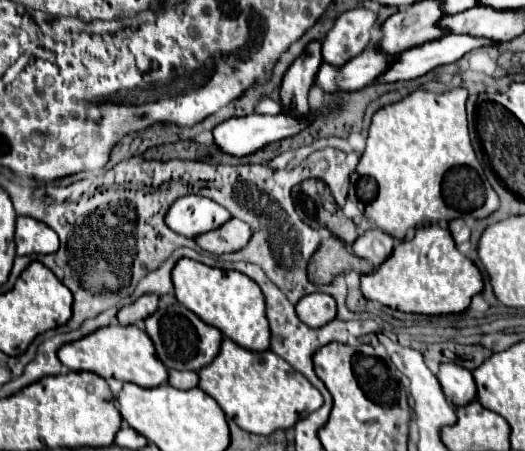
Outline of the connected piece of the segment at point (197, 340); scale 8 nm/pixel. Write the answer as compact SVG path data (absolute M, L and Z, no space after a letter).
M180 304L158 308L154 314L150 314L144 320L144 324L146 324L146 334L152 338L156 354L166 368L198 372L200 368L208 366L220 352L222 332L218 328L202 322L194 312L190 312L188 308L184 308Z

